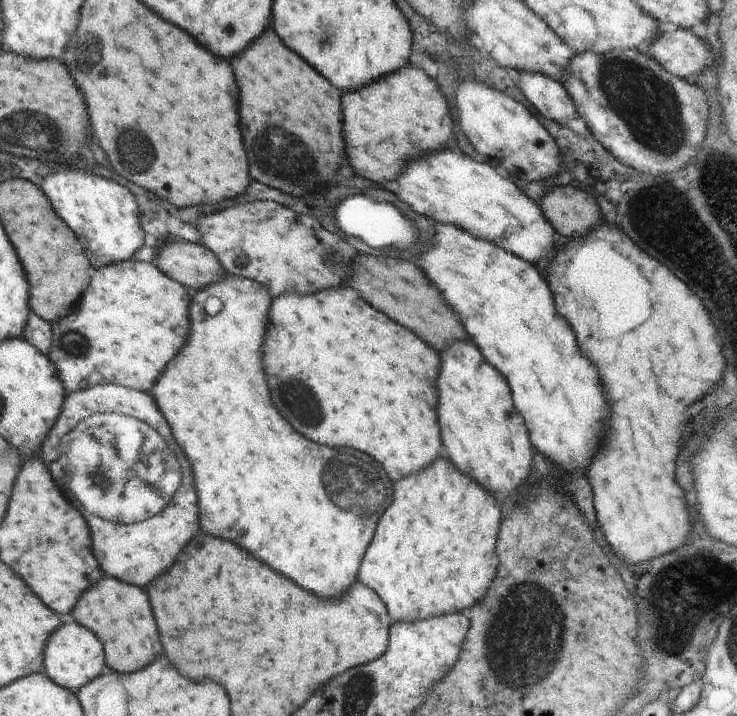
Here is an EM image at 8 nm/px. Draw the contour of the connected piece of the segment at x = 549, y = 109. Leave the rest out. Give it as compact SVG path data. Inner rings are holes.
M518 72L519 88L532 106L544 118L567 126L572 118L579 116L573 100L563 87L563 83L540 73Z

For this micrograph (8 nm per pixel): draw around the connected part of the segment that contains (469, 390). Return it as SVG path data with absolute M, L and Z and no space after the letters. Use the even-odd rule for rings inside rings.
M471 340L460 341L450 346L446 352L440 354L440 360L442 360L442 368L437 384L440 390L438 422L442 428L444 454L450 458L450 462L456 468L460 469L460 472L472 476L472 480L476 480L490 494L494 494L498 502L500 500L504 500L504 503L512 502L512 496L516 496L520 488L530 480L534 448L526 423L514 406L507 380L483 357L477 345Z

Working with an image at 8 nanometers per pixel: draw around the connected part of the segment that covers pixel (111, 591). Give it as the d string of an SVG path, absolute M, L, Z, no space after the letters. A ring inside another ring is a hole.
M104 575L78 599L69 619L91 630L102 643L105 664L117 673L136 672L162 654L156 620L144 590Z

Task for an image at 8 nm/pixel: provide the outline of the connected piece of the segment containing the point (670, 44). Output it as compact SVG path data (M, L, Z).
M682 27L661 33L649 46L648 56L656 59L670 74L688 81L714 62L714 54L704 37Z

